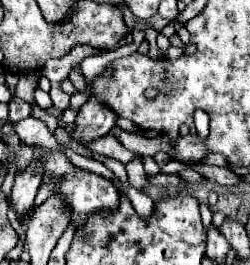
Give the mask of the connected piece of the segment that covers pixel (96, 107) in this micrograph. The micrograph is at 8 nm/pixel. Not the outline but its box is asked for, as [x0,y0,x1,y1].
[73,95,117,143]

